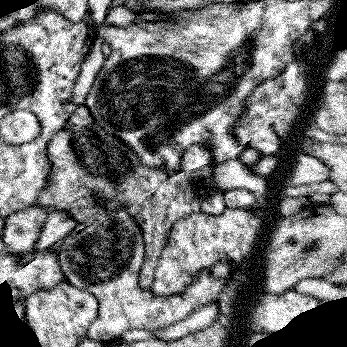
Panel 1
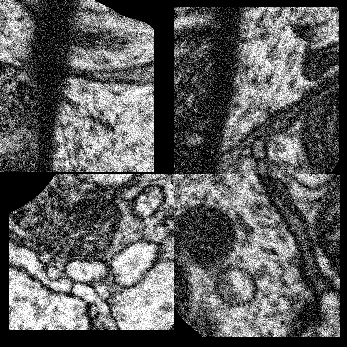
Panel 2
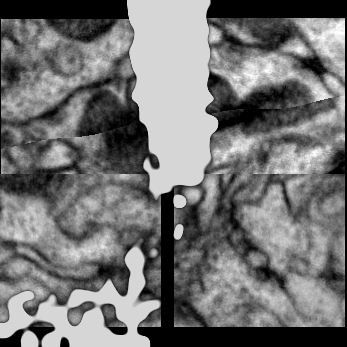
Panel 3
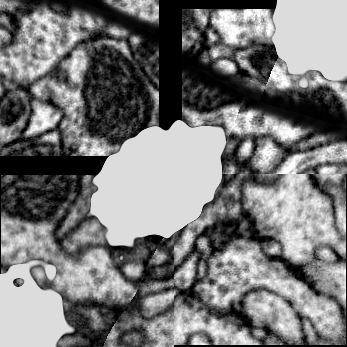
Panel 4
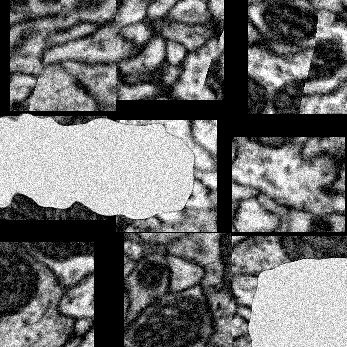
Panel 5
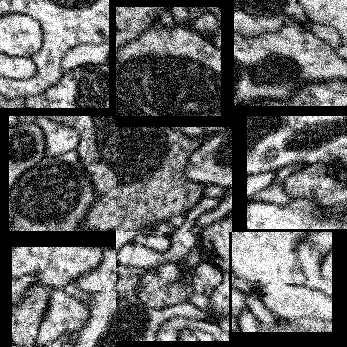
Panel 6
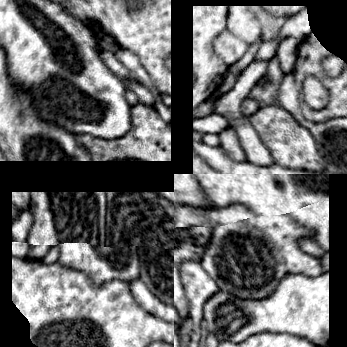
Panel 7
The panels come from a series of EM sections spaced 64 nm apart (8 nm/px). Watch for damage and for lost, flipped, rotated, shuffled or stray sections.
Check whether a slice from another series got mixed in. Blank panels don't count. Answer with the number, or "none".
2

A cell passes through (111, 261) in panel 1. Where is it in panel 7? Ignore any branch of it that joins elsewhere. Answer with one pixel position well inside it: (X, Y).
(252, 256)

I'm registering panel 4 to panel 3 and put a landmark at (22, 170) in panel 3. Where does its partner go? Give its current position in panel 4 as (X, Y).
(4, 137)

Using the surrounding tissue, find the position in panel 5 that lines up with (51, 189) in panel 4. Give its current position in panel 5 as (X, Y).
(179, 325)

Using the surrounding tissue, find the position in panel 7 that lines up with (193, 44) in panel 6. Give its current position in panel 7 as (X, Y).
(34, 214)

